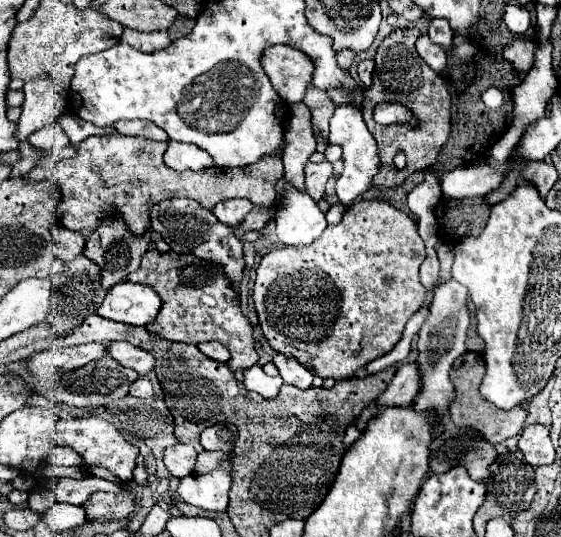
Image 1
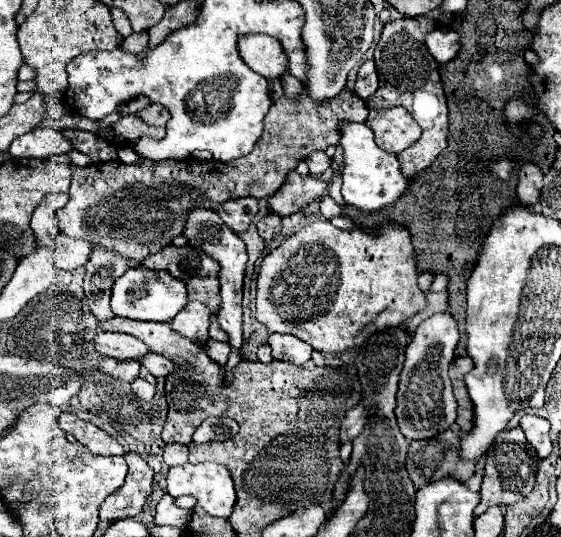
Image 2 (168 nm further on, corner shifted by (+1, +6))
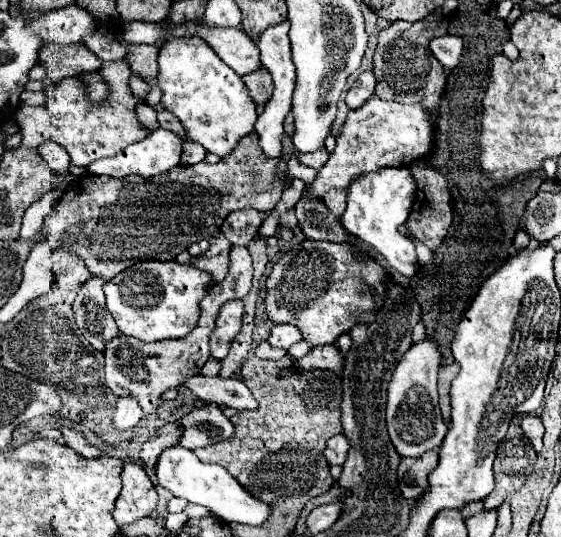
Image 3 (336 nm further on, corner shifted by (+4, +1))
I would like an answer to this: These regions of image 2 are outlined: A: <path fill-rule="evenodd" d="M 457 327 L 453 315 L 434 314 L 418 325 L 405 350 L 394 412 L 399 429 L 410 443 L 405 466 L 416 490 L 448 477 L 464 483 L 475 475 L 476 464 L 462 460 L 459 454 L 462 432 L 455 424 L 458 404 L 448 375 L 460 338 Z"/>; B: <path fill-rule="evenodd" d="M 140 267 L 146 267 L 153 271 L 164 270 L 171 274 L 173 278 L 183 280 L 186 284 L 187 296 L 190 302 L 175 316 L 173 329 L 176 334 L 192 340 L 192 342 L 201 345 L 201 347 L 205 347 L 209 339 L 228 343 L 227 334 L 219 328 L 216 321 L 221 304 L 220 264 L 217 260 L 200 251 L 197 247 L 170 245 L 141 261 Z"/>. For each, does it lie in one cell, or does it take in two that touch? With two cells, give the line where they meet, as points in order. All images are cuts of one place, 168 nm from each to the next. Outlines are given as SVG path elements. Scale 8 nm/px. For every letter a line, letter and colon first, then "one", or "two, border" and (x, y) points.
A: two, border (454, 424), (437, 435), (427, 439), (414, 439), (409, 442)
B: two, border (190, 301), (197, 300), (204, 303), (210, 310), (208, 327), (210, 338)

